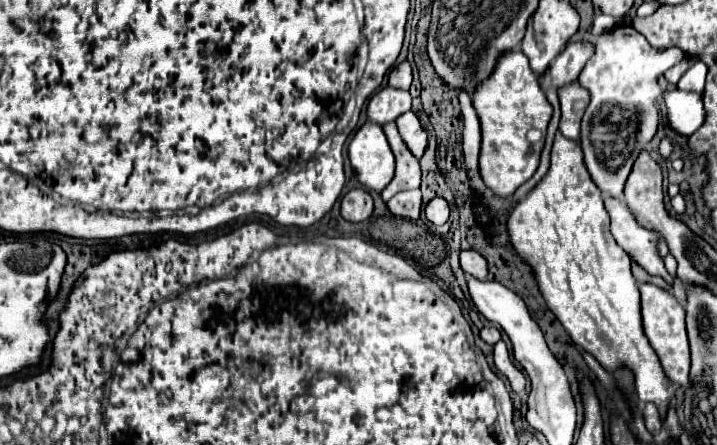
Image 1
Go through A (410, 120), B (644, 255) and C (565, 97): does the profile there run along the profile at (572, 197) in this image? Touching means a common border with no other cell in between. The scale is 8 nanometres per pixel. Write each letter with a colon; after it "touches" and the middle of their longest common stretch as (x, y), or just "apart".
A: apart
B: touches (611, 233)
C: touches (567, 137)

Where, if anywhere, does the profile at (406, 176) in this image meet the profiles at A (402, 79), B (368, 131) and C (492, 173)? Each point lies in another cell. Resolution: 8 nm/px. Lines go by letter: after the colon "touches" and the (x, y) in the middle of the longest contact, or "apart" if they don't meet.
A: apart
B: touches (393, 156)
C: apart

